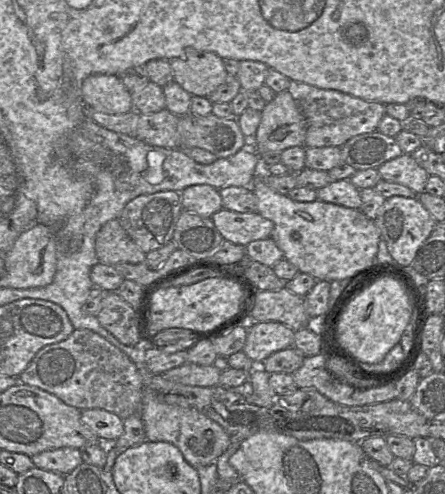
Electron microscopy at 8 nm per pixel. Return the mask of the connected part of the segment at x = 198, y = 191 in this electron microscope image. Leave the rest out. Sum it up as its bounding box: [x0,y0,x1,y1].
[181,184,222,217]

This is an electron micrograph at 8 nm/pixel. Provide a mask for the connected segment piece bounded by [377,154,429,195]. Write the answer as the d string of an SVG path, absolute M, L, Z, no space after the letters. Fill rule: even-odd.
M402 154L386 161L377 170L384 181L407 186L417 195L425 192L429 174L415 161L411 154Z

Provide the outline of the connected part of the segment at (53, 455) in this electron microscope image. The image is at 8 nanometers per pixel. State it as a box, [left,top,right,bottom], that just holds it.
[31,447,83,476]

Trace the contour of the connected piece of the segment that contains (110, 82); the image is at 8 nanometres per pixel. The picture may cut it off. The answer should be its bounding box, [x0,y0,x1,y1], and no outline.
[82,75,133,114]

